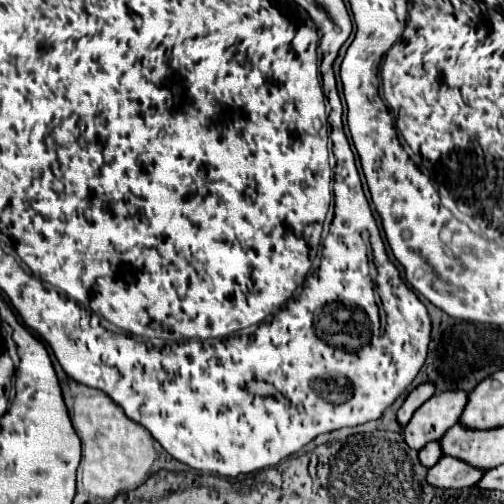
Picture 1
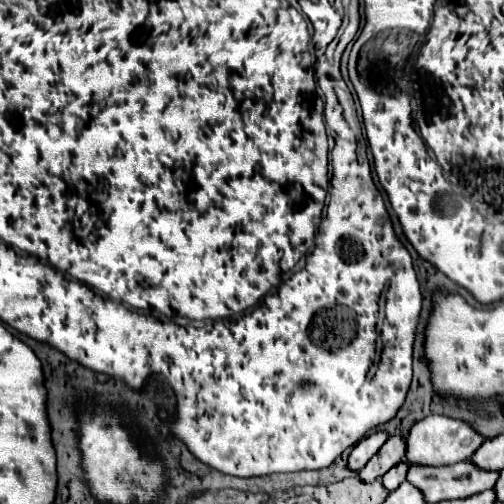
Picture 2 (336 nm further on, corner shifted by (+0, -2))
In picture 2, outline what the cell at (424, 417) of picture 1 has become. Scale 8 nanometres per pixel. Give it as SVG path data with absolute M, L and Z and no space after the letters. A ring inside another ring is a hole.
M398 435L390 437L380 451L366 463L364 469L358 471L358 477L362 483L372 483L376 479L380 479L390 467L394 467L396 463L400 463L404 459L406 453L406 441Z

